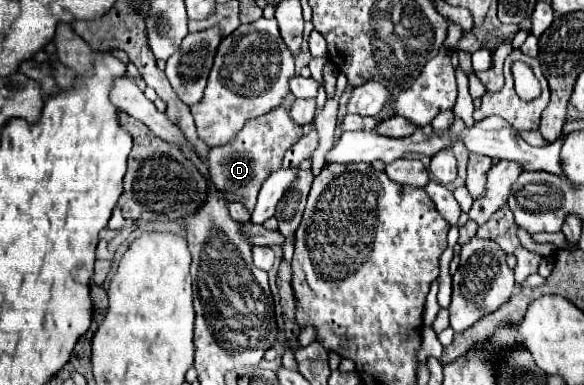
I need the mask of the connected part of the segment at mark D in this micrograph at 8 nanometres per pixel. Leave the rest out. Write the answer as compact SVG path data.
M289 95L283 101L283 105L279 105L275 111L269 111L267 115L261 115L259 119L247 123L247 127L239 131L239 137L235 137L235 143L229 143L227 147L215 147L207 153L207 163L213 183L219 185L219 189L227 195L229 201L231 197L235 201L241 201L249 213L253 213L255 209L261 183L269 177L271 171L281 167L285 151L301 137L301 127L295 127L295 123L291 123L287 115L293 101L295 97Z

